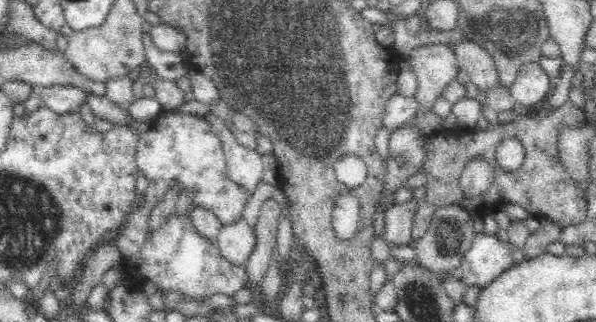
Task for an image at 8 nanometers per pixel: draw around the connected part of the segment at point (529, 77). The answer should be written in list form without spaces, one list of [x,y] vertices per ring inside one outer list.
[[[538,61],[524,63],[516,80],[512,83],[512,86],[509,86],[515,105],[518,104],[518,106],[528,108],[531,111],[540,108],[545,100],[546,93],[550,90],[550,77]]]

